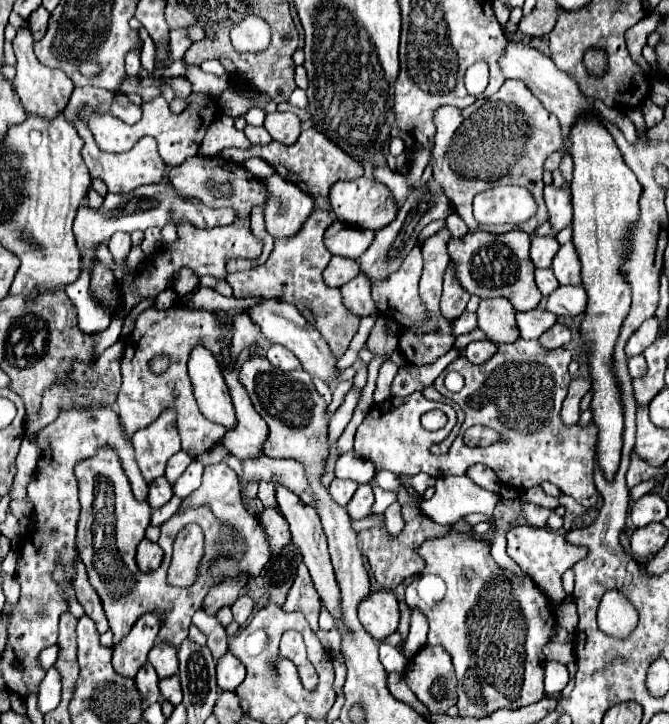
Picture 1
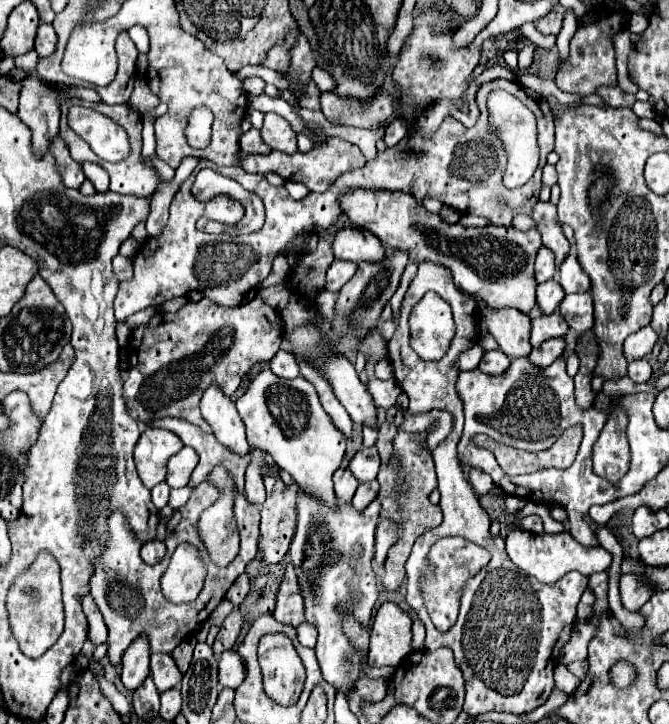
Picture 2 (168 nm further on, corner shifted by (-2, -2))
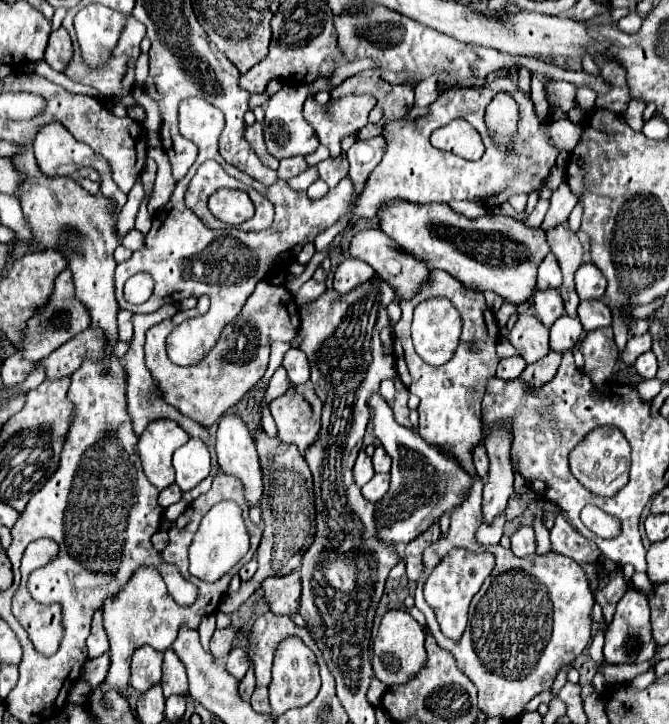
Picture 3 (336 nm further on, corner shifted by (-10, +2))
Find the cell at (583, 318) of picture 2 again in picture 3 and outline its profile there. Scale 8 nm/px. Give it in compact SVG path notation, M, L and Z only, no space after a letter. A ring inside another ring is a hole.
M584 300L578 306L578 318L586 332L612 324L612 312L602 300Z

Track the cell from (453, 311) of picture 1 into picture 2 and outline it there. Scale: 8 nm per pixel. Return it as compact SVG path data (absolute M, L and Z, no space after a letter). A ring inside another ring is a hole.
M424 296L410 318L412 348L424 360L440 360L454 336L450 304L440 296Z

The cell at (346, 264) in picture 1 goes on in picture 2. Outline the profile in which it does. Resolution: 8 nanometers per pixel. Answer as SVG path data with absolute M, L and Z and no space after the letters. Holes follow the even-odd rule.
M334 260L326 274L326 290L340 290L356 274L356 268L358 266L354 262Z

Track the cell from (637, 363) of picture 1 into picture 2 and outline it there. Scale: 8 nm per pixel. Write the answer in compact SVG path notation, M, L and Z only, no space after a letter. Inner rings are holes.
M646 358L634 360L628 364L628 378L634 382L646 382L652 376L652 366L648 364Z

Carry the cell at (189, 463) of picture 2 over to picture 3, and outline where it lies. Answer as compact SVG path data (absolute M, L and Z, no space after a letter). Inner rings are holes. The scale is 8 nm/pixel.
M190 438L188 444L174 452L176 484L182 492L192 490L210 474L210 454L200 438Z

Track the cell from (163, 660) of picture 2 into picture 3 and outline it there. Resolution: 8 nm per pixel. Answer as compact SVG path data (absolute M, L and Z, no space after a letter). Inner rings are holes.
M172 650L164 654L164 668L162 668L162 690L164 696L186 696L188 694L188 680L186 680L186 670L182 668L182 662L174 656Z

